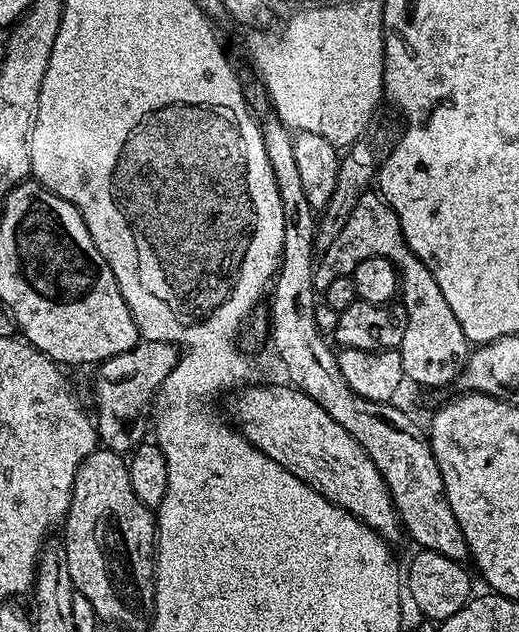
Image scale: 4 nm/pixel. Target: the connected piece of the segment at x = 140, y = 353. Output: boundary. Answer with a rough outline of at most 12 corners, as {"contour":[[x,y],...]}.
{"contour":[[140,339],[98,365],[97,436],[127,454],[177,366],[174,344]]}

